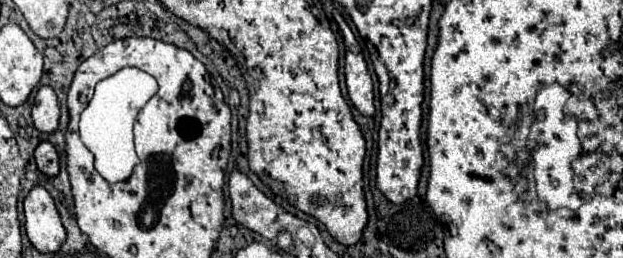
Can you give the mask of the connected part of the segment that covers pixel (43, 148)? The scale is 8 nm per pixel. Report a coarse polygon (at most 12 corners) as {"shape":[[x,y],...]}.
{"shape":[[49,141],[37,145],[35,161],[49,177],[59,173],[59,155]]}

